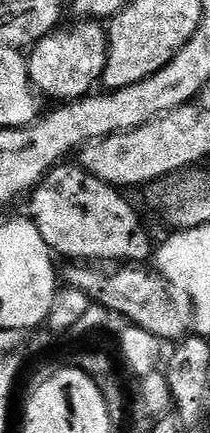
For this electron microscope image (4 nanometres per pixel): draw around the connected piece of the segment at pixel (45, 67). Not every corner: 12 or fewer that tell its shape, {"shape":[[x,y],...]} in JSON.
{"shape":[[77,18],[28,53],[29,82],[53,102],[94,91],[104,23]]}

